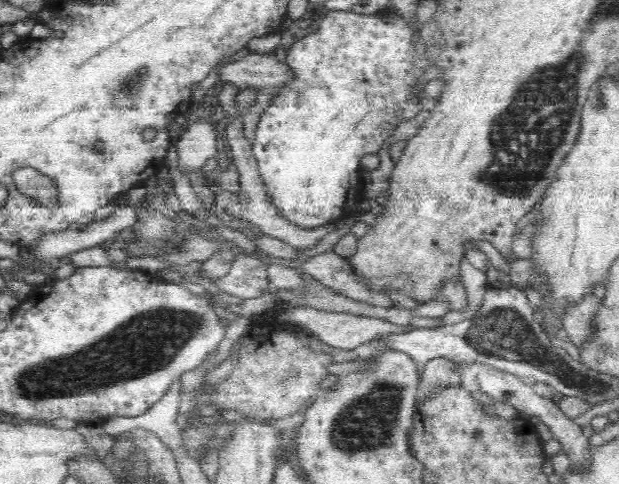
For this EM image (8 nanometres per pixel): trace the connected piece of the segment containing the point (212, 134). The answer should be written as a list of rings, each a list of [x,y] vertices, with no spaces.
[[[192,118],[185,126],[181,138],[175,143],[179,156],[180,171],[197,168],[208,158],[216,153],[216,140],[218,138],[221,123],[216,126],[210,120],[204,122]]]

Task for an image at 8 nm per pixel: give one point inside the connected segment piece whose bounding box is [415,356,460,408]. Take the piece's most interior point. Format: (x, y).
(438, 375)

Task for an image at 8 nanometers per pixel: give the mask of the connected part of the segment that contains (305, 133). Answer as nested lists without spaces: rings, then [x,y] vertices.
[[[386,10],[374,15],[358,15],[343,11],[330,11],[321,21],[320,28],[313,34],[298,39],[287,50],[287,62],[298,71],[298,80],[280,88],[280,96],[266,108],[260,116],[259,122],[256,123],[254,132],[254,143],[252,143],[252,152],[256,158],[256,168],[259,174],[259,182],[263,186],[267,203],[279,214],[286,222],[300,230],[316,230],[326,224],[334,224],[340,219],[350,214],[348,206],[348,190],[350,190],[350,178],[355,178],[356,170],[360,166],[362,156],[368,153],[378,152],[394,131],[394,128],[402,121],[414,117],[420,112],[421,97],[412,96],[410,86],[416,82],[416,78],[422,75],[427,69],[428,63],[421,59],[421,48],[423,43],[415,46],[412,45],[412,32],[407,23],[399,16],[392,15]]]

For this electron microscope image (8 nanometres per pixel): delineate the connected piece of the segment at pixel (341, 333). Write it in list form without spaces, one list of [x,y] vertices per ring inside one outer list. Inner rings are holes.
[[[309,307],[308,310],[286,310],[284,312],[284,317],[292,318],[292,321],[299,322],[300,326],[312,330],[312,332],[316,334],[321,341],[324,341],[326,345],[341,350],[352,350],[365,342],[392,336],[392,334],[408,333],[415,329],[413,325],[409,324],[401,326],[375,317],[362,317],[346,313],[318,311],[312,307]]]

